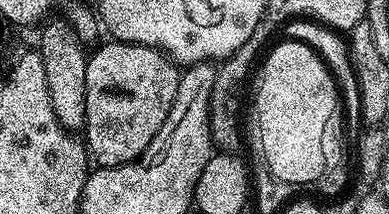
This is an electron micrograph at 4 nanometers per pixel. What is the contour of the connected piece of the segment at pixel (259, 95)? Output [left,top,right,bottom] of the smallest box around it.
[255,39,341,187]

